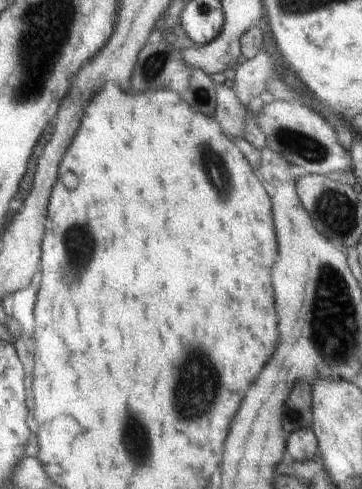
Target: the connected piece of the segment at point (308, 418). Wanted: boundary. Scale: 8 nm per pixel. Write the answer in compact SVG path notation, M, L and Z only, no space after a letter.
M298 380L293 385L293 391L288 396L284 405L284 419L281 424L285 432L292 433L313 424L312 412L312 385L304 380Z

